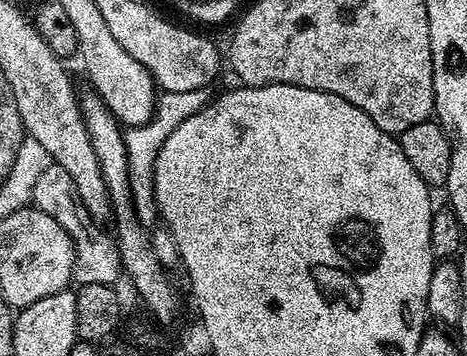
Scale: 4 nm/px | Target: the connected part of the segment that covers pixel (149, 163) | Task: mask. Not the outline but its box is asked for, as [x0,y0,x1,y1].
[124,90,207,228]

